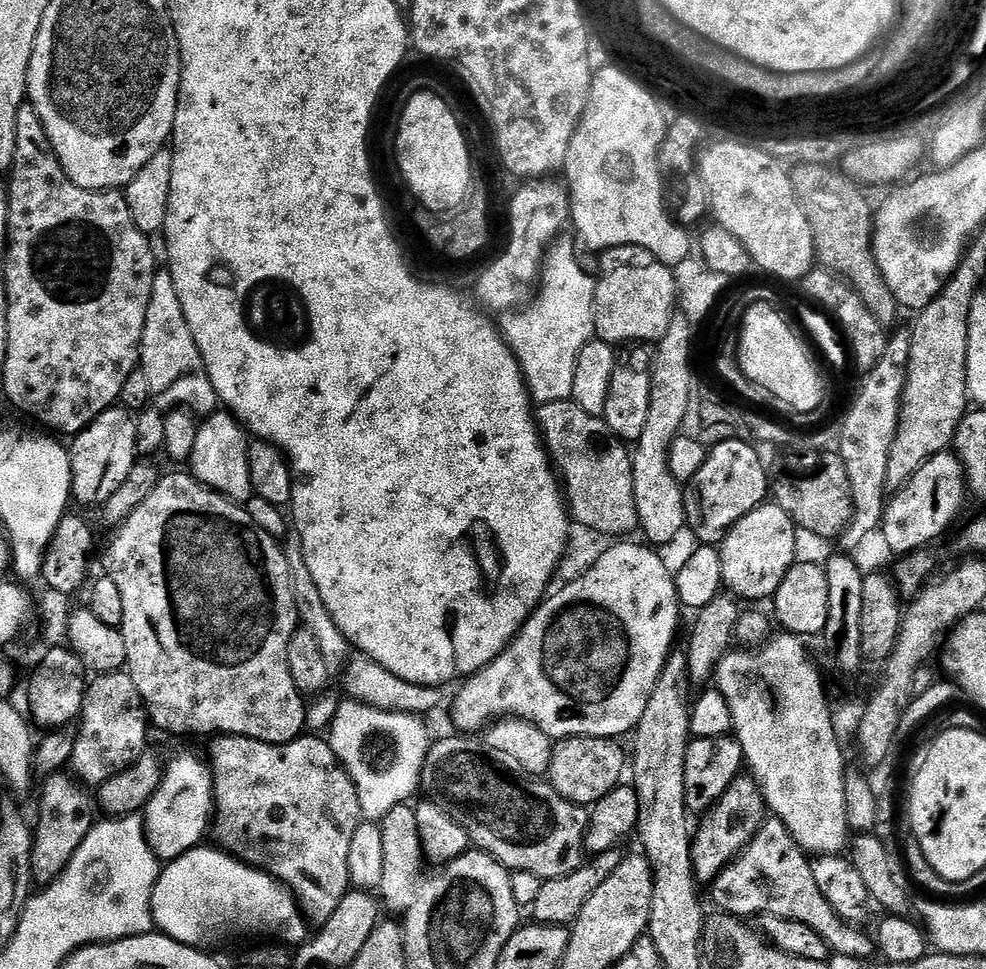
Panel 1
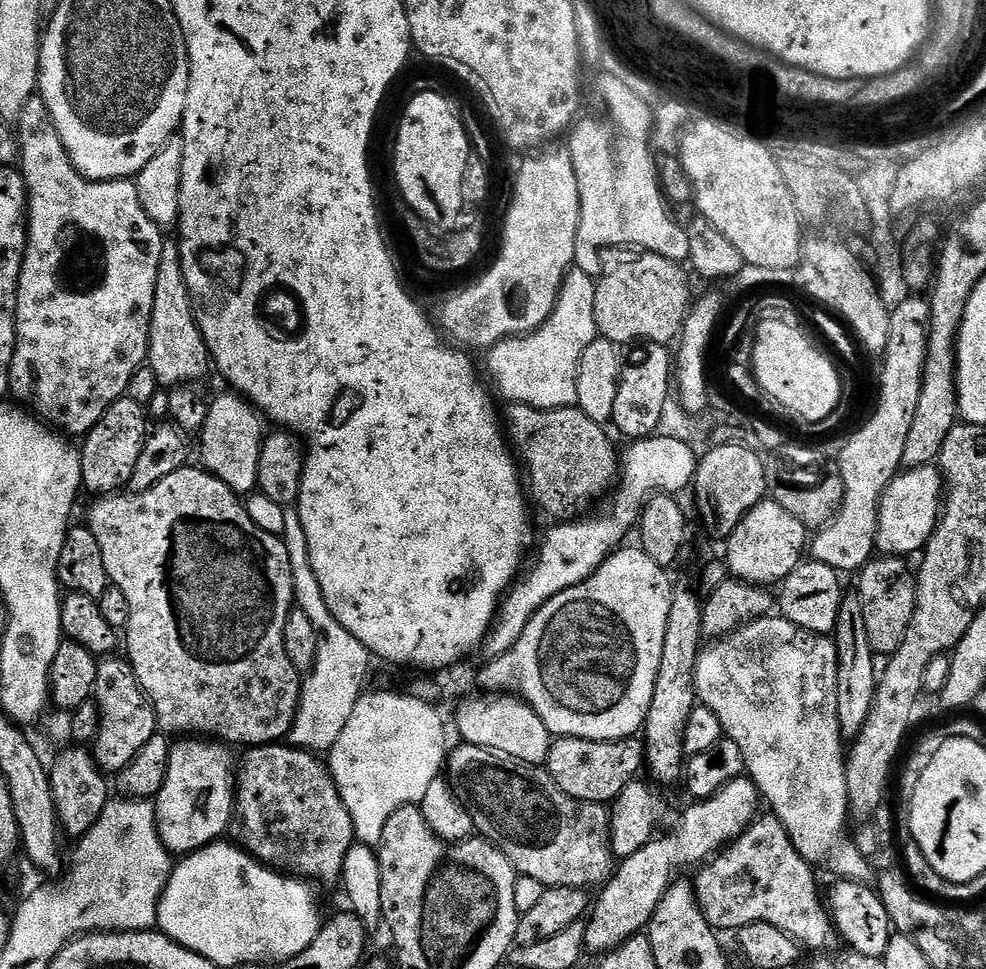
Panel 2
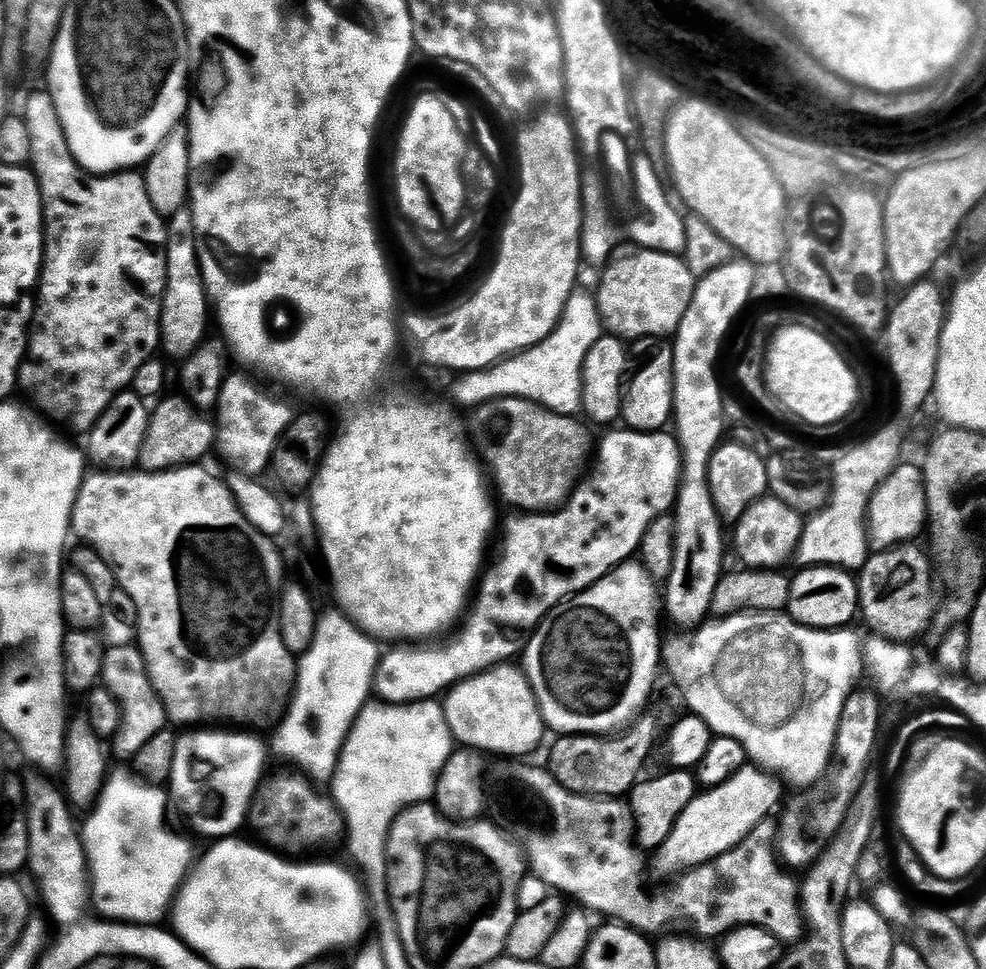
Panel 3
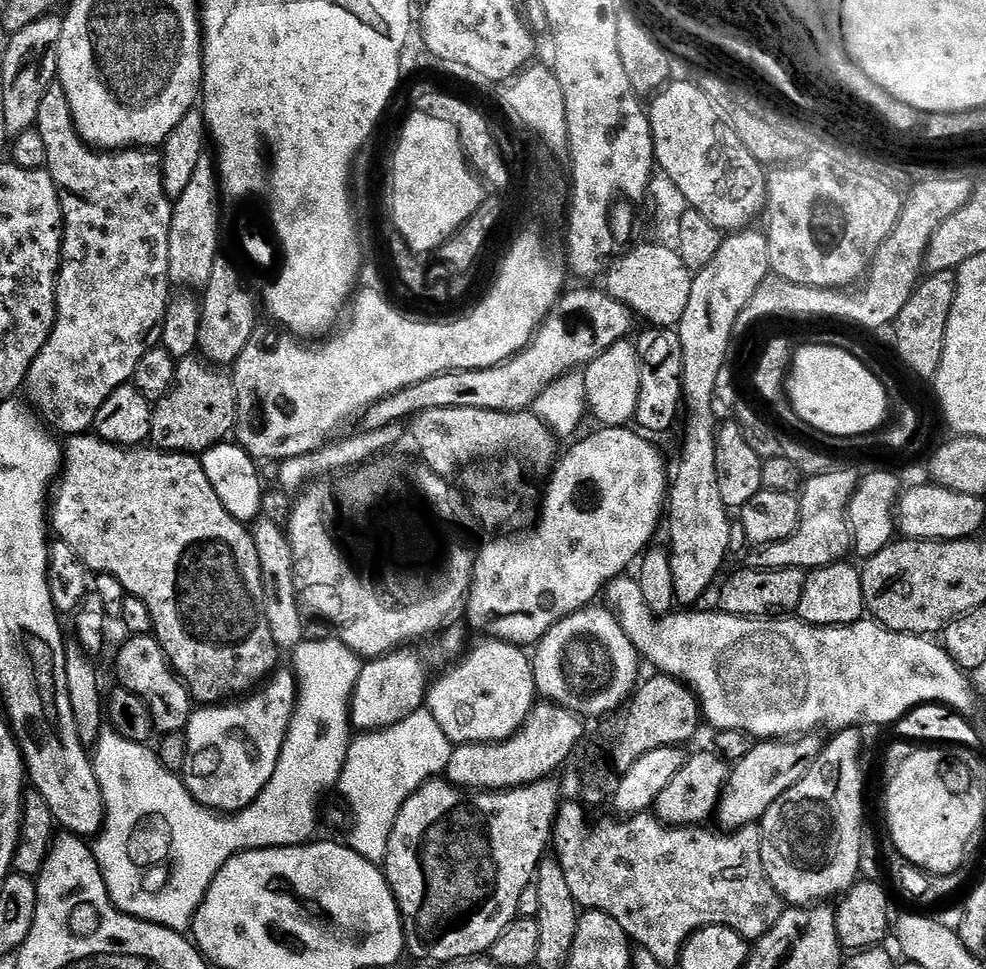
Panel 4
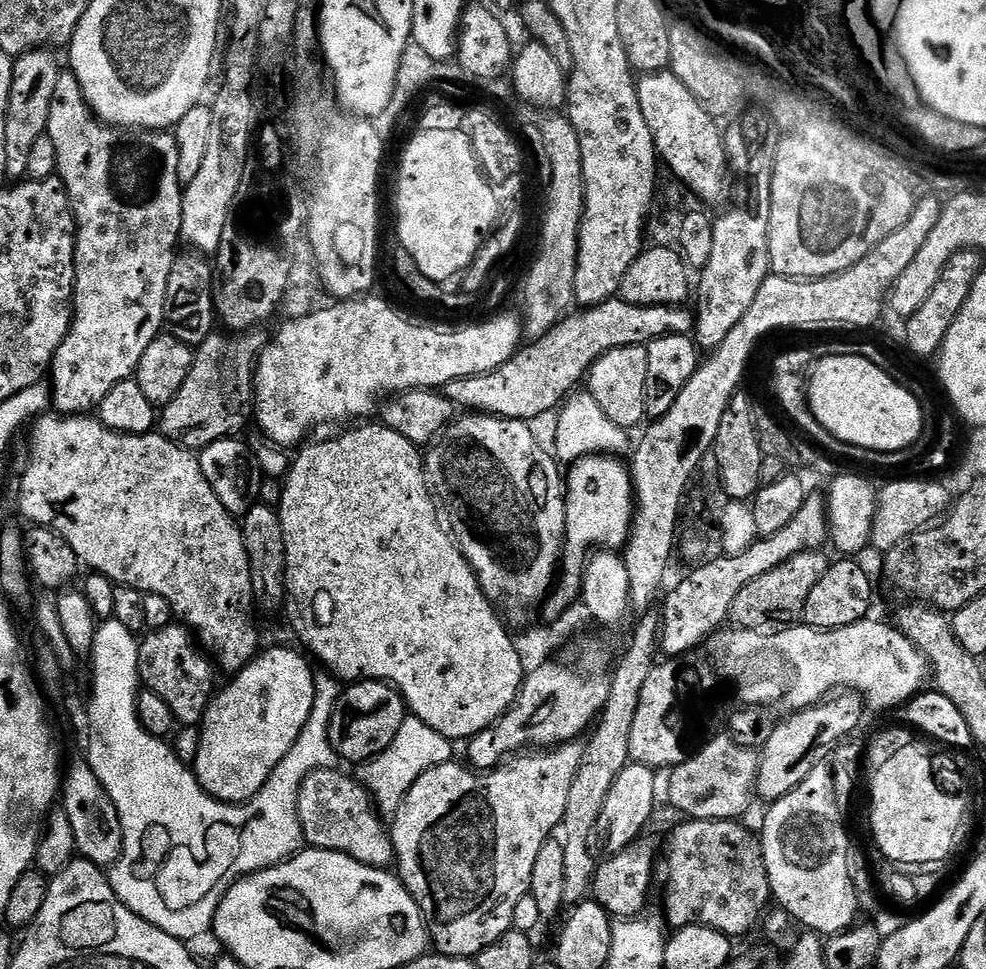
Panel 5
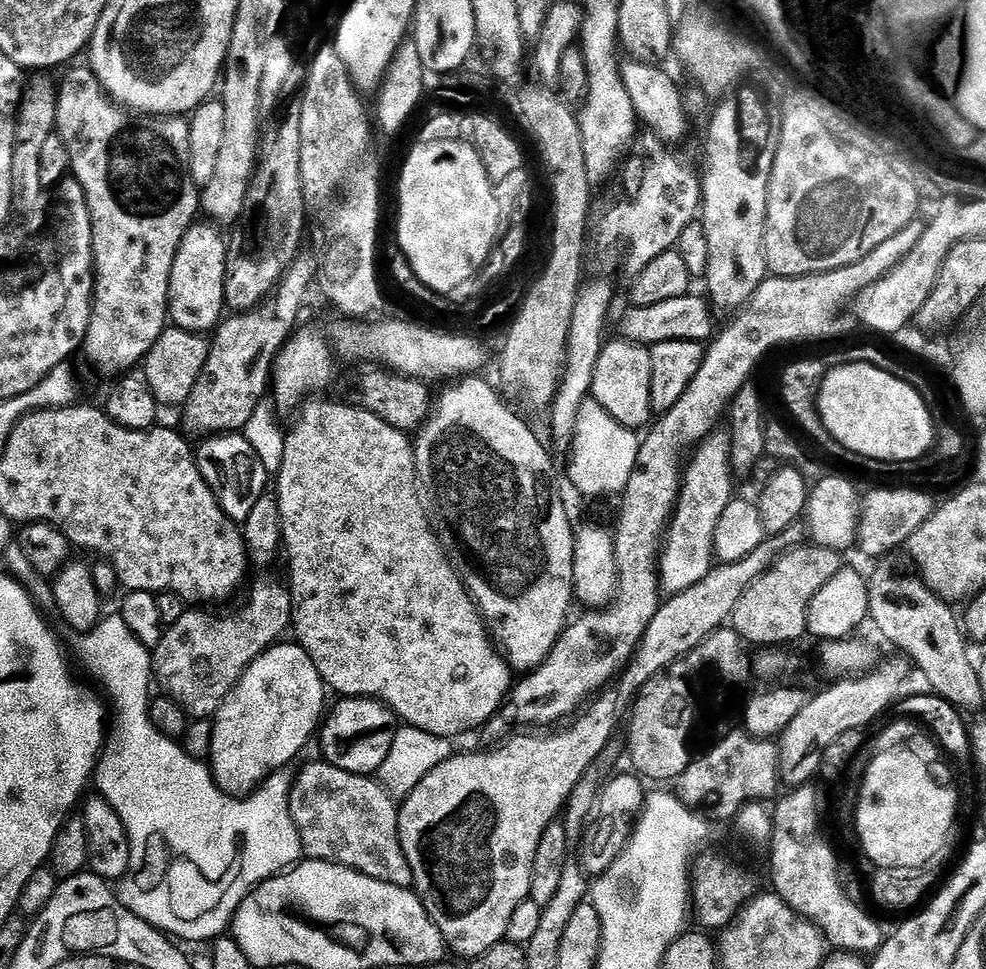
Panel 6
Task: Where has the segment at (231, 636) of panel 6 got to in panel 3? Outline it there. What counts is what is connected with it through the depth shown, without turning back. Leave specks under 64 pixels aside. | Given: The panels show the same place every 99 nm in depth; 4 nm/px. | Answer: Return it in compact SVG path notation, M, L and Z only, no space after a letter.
M135 643L116 644L107 649L104 654L103 687L108 688L122 706L122 726L114 738L116 752L120 756L135 758L138 750L154 738L154 734L165 731L169 727L168 710L163 698L155 689L154 682L148 677L148 666L144 661L144 655Z

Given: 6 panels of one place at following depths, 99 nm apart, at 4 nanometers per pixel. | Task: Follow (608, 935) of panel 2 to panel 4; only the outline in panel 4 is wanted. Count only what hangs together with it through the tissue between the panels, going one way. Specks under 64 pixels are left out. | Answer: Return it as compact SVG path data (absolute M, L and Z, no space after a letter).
M804 734L799 738L753 743L750 754L735 761L734 767L729 771L728 784L714 813L715 819L720 819L719 827L724 830L735 830L760 821L766 810L770 810L770 806L778 802L778 798L786 794L786 790L790 790L794 782L801 780L806 770L810 770L810 766L825 746L825 741L819 740L818 737L816 734Z

